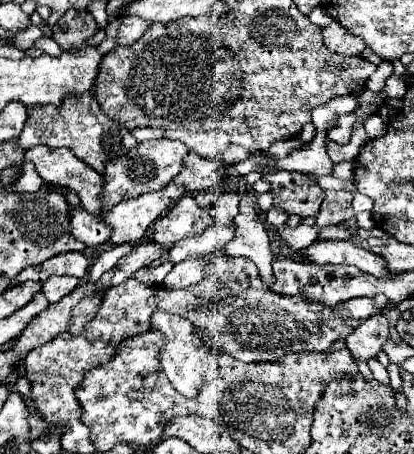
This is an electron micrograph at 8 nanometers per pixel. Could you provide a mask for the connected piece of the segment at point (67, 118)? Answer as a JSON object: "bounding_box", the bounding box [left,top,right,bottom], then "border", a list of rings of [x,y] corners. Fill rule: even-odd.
{"bounding_box":[18,93,136,173],"border":[[[82,93],[80,97],[68,95],[64,97],[60,107],[30,105],[27,107],[27,114],[28,119],[18,137],[18,145],[22,149],[32,149],[40,143],[44,143],[50,149],[68,147],[80,161],[84,161],[98,173],[102,173],[104,161],[112,159],[114,155],[124,155],[128,149],[136,147],[136,139],[130,135],[130,131],[120,127],[118,121],[112,121],[104,115],[92,93]]]}

